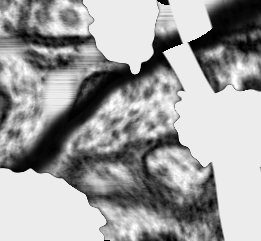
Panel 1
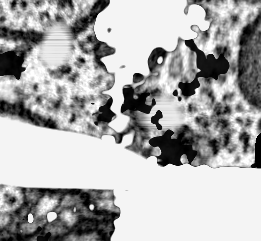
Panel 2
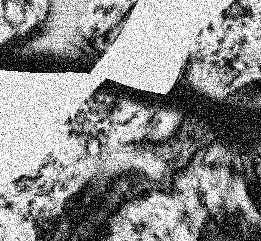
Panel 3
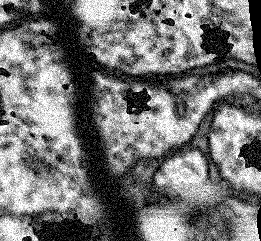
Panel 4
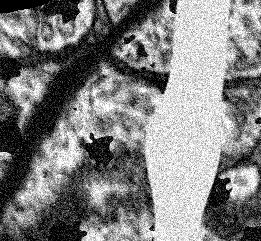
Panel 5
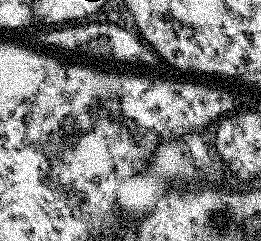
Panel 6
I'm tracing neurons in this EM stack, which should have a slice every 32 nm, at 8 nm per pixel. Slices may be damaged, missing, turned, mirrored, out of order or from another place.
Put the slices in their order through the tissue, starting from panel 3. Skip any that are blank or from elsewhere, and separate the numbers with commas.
3, 5, 4, 1, 2, 6

